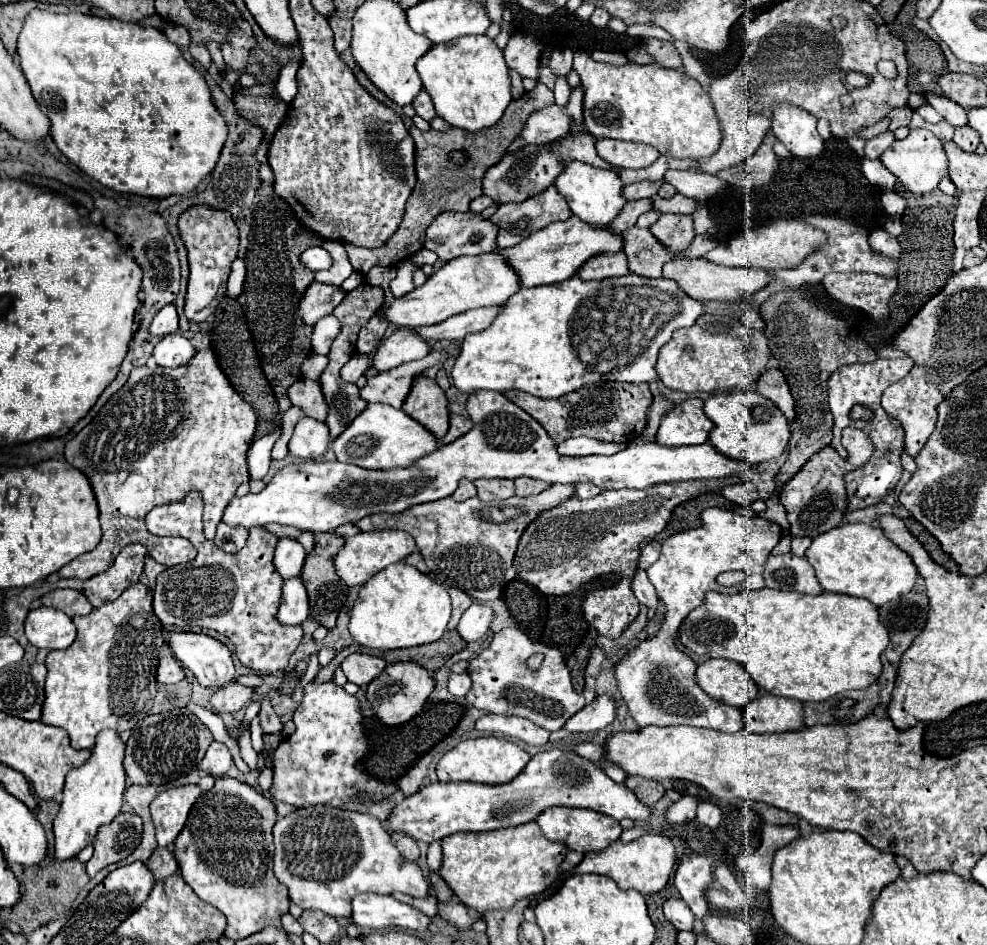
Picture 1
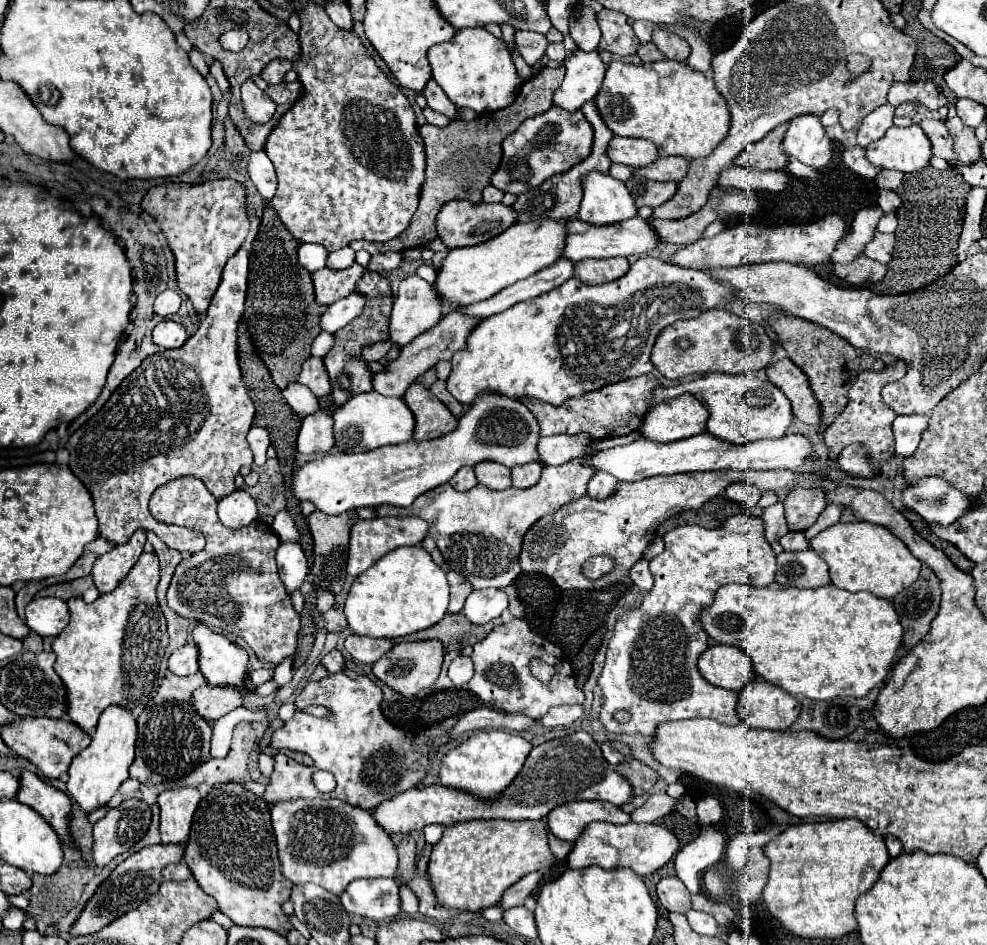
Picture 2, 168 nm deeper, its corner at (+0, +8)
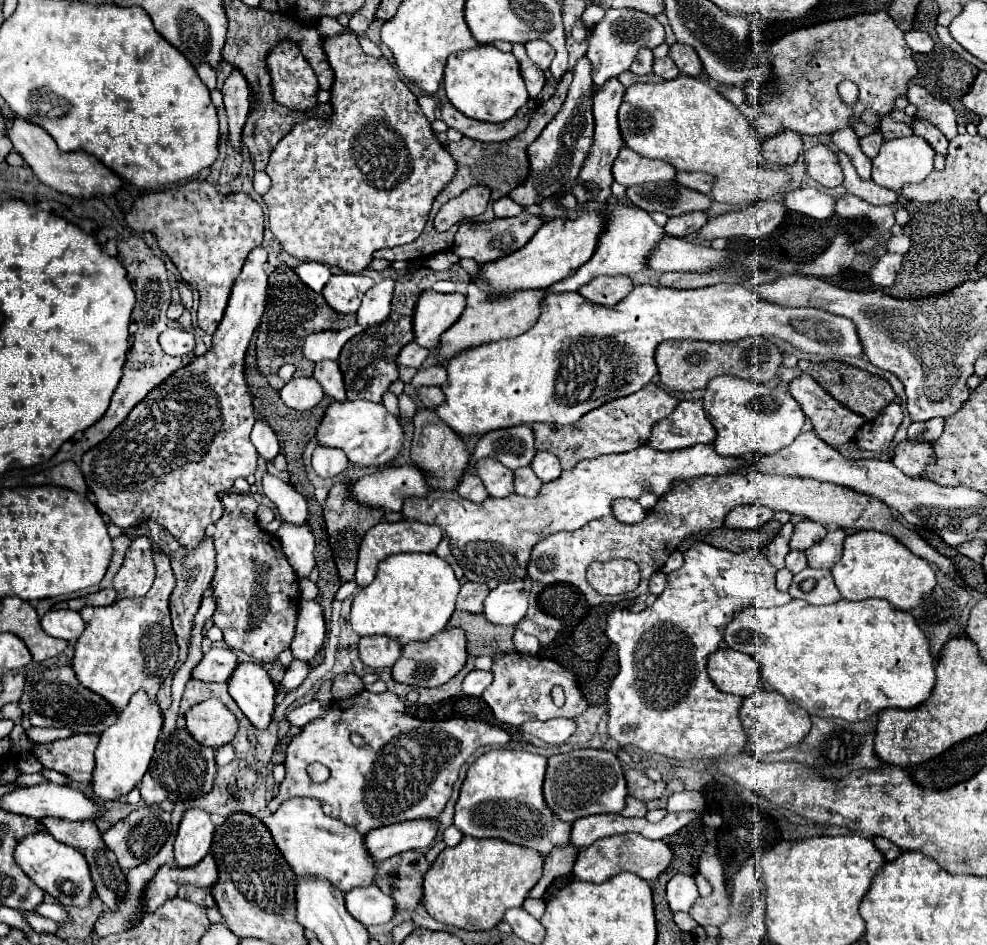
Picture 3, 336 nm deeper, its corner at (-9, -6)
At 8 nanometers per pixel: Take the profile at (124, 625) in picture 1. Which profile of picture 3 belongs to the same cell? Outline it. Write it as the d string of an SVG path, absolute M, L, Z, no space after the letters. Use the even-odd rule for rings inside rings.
M153 552L157 576L151 590L141 598L123 598L103 608L83 608L85 632L77 640L73 670L79 682L101 694L115 710L121 710L129 698L143 688L155 696L163 678L173 672L177 662L177 642L169 618L169 596L175 590L175 576L169 566L169 556Z

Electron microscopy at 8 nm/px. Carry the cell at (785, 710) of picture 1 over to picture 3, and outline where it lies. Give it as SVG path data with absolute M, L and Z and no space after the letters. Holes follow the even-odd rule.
M765 688L743 700L739 708L739 718L745 732L749 734L749 748L753 752L763 752L763 754L795 746L811 730L811 718L799 704L783 698L775 690L765 690Z

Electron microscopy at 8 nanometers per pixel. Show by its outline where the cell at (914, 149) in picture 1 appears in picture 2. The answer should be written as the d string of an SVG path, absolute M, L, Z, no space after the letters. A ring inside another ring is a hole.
M912 124L908 128L892 126L892 128L888 128L888 132L880 140L872 142L866 148L866 156L872 164L876 164L880 168L892 168L892 170L898 170L898 172L904 172L904 174L920 174L930 166L932 146L930 146L930 140L924 134L924 130L918 124Z

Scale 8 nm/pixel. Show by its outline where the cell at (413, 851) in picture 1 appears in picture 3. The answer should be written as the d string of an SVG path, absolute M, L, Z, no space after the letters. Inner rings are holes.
M409 850L377 866L375 884L395 900L395 910L415 910L423 896L423 876L429 862L419 850Z

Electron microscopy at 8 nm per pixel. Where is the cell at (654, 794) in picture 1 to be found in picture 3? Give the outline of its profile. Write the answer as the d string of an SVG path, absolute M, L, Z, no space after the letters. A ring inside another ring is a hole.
M627 770L625 780L627 780L629 794L637 800L643 800L643 802L661 798L665 792L665 782L653 782L641 770Z

